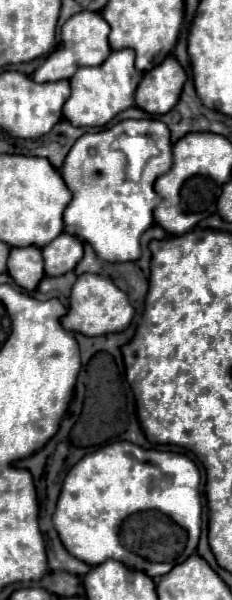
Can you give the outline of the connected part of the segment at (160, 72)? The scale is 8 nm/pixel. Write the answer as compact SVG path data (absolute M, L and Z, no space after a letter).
M170 54L154 70L148 70L136 90L136 106L148 114L166 114L178 102L186 72Z

